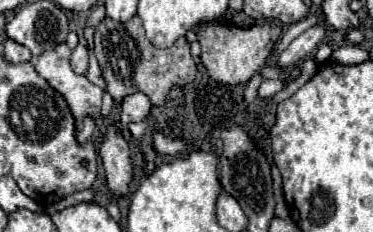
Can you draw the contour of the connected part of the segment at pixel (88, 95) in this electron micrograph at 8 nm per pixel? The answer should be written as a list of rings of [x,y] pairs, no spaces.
[[[61,43],[55,49],[49,49],[35,57],[33,65],[37,73],[67,99],[71,113],[75,115],[75,125],[79,129],[85,115],[99,117],[103,89],[93,85],[87,77],[73,73],[69,57],[71,49],[65,43]]]

